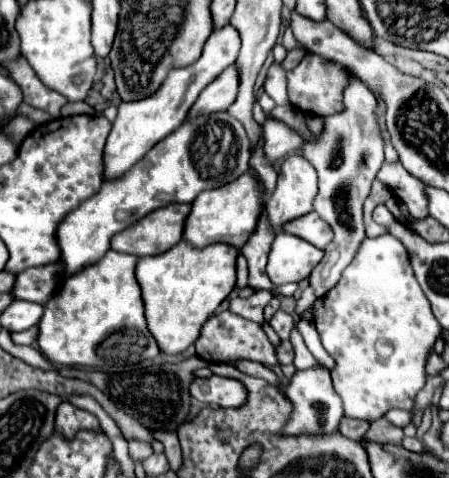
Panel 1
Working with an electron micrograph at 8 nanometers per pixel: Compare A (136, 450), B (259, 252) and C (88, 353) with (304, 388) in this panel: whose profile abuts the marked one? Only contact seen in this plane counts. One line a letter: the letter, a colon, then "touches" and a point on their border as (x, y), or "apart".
A: apart
B: apart
C: apart

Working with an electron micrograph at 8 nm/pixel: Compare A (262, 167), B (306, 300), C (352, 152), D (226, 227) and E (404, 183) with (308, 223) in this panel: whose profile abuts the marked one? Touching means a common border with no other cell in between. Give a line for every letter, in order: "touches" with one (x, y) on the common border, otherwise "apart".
A: apart
B: apart
C: touches (328, 225)
D: apart
E: apart

